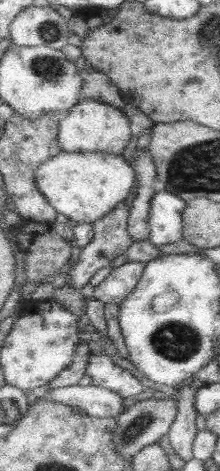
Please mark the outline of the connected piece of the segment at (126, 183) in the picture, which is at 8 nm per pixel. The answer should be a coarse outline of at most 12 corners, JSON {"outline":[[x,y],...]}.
{"outline":[[61,151],[38,171],[58,213],[95,223],[131,196],[123,156]]}

